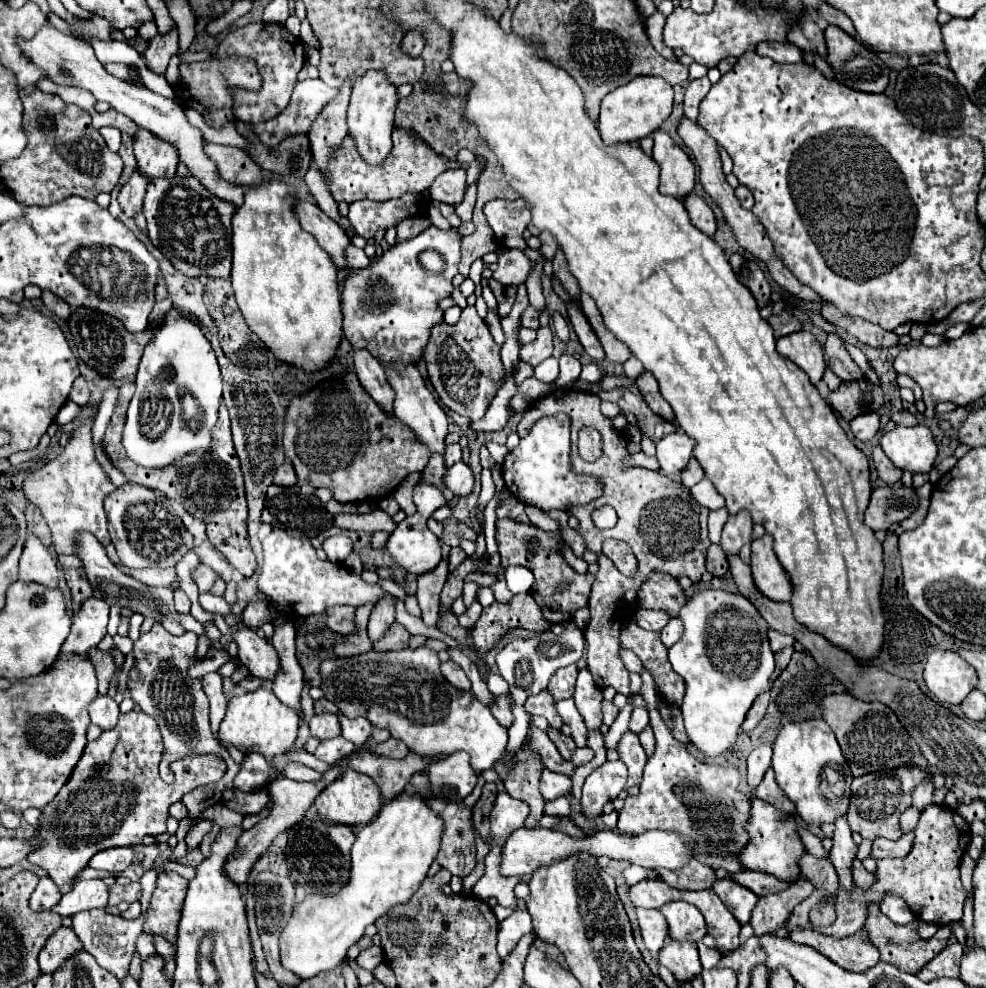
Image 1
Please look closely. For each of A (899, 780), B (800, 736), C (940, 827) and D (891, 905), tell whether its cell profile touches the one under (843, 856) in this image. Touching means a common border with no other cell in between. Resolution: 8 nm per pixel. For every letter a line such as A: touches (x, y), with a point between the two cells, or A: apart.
A: touches (848, 825)
B: touches (838, 818)
C: touches (847, 891)
D: apart

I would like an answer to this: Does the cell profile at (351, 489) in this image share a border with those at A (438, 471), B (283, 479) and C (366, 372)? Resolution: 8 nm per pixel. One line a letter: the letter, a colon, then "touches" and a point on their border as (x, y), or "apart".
A: touches (427, 461)
B: touches (293, 468)
C: touches (371, 396)

